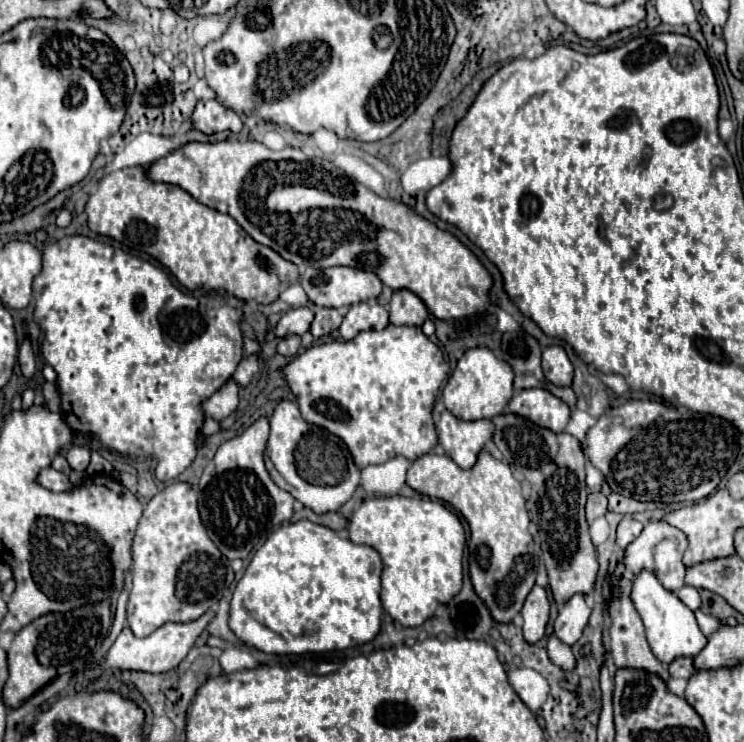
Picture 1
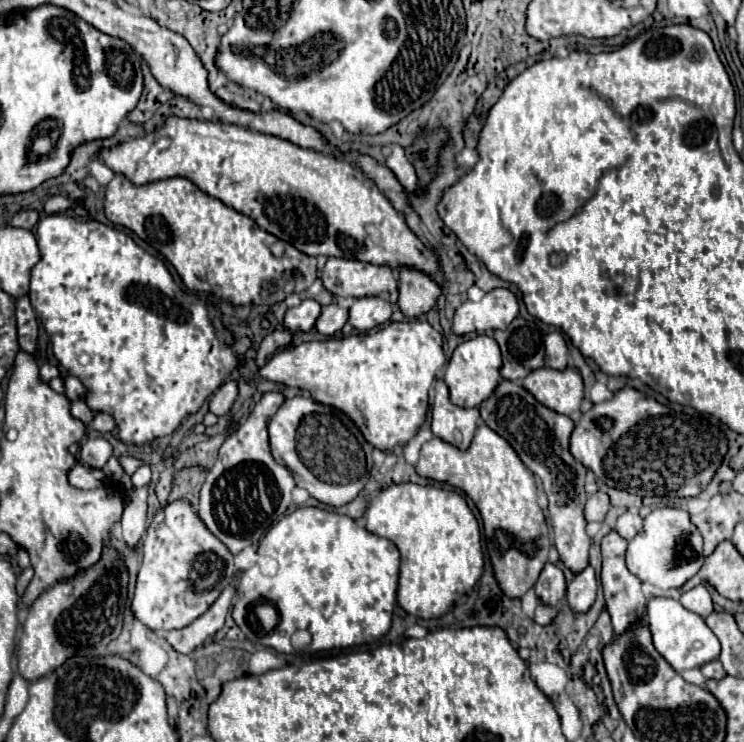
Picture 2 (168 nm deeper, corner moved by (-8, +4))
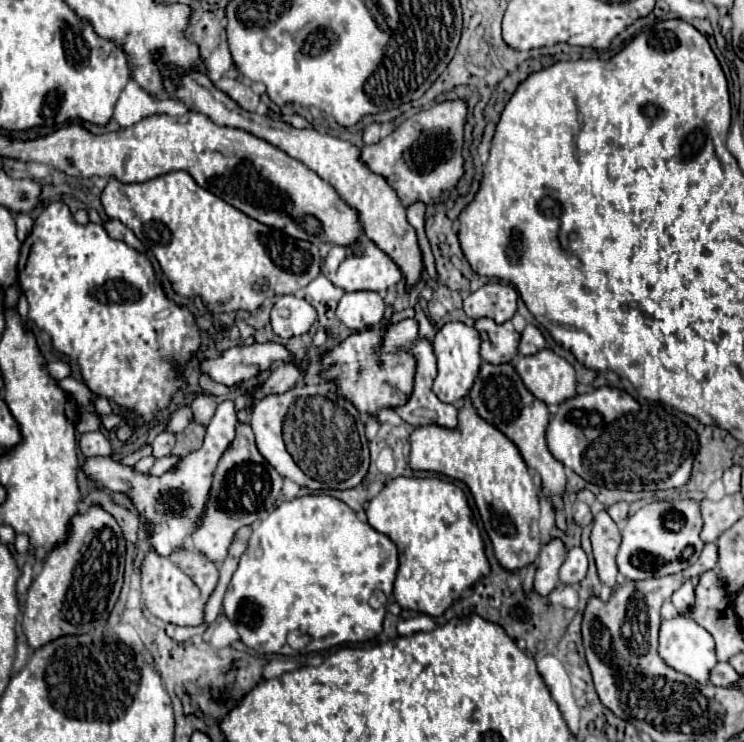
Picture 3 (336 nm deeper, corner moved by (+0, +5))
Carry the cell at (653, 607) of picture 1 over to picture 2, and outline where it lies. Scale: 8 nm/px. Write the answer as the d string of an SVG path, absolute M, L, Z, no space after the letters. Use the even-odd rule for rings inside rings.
M652 597L648 601L648 621L654 639L654 647L660 655L680 673L686 669L700 669L702 665L716 661L720 655L720 641L704 623L704 619L682 607L680 601L670 597Z

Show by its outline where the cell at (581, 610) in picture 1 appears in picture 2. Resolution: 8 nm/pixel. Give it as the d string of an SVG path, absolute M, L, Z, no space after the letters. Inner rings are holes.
M588 565L584 571L576 573L574 579L568 585L568 605L576 613L584 613L590 609L596 597L596 577L594 577L594 567Z

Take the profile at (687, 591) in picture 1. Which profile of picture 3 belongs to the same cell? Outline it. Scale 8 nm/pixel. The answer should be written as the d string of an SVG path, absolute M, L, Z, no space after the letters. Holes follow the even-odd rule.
M686 580L674 594L672 594L672 604L676 606L676 610L690 610L696 602L696 594L694 594L694 584L690 580Z

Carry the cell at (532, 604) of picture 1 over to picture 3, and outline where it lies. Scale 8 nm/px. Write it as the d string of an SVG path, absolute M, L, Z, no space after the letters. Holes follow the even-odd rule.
M552 540L542 546L536 562L536 578L534 578L534 590L540 596L548 596L556 584L558 584L558 570L566 558L564 544L560 540Z

